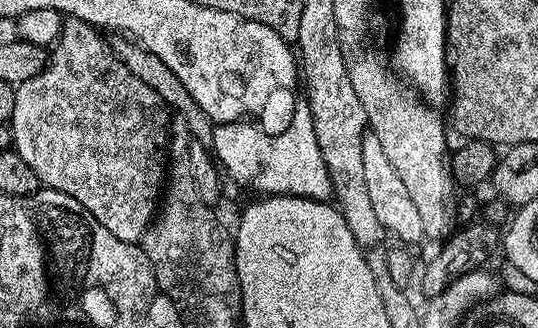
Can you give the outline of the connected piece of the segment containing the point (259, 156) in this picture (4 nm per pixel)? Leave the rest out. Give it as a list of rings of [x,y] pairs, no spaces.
[[[301,101],[293,108],[287,129],[278,135],[268,135],[259,126],[249,121],[222,123],[213,128],[212,154],[219,164],[220,170],[226,176],[230,175],[241,187],[249,191],[257,191],[262,196],[267,195],[298,195],[304,199],[333,199],[331,177],[327,173],[327,165],[323,161],[323,153],[319,153],[319,141],[315,141],[315,125],[311,121],[308,102]]]

